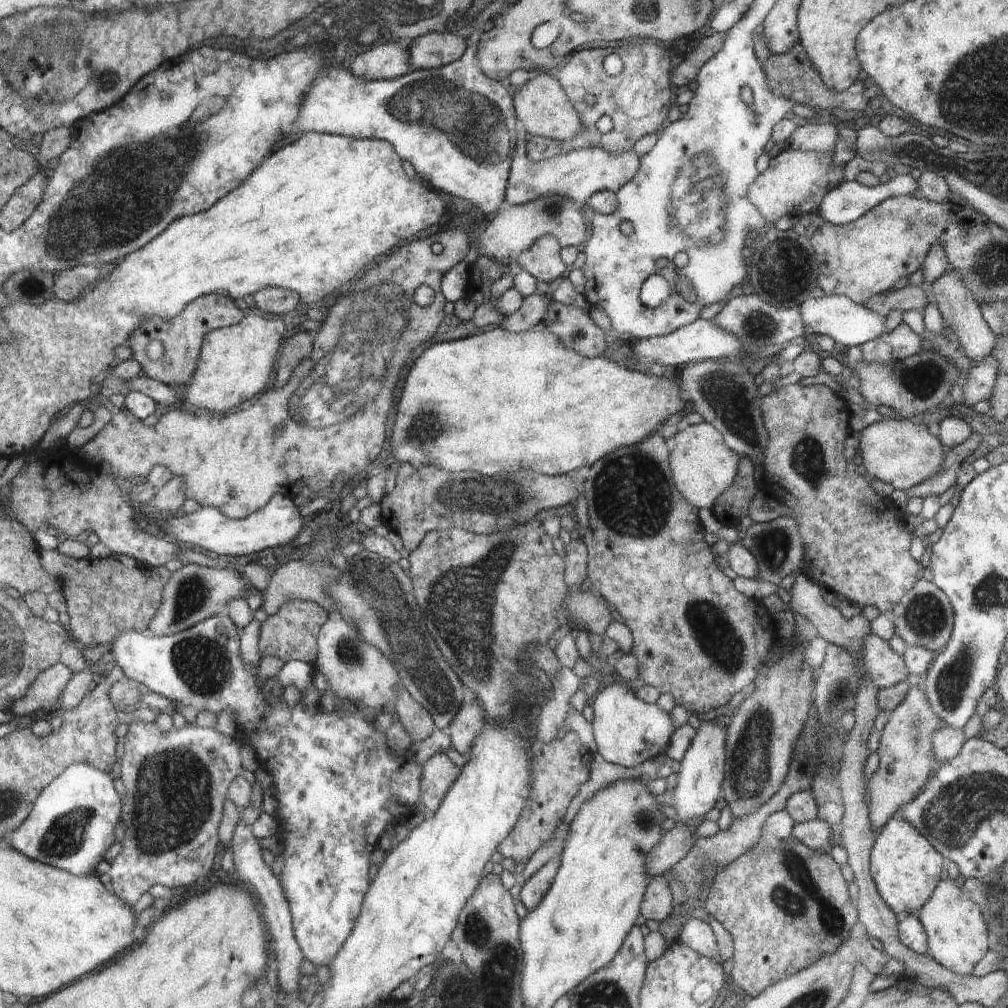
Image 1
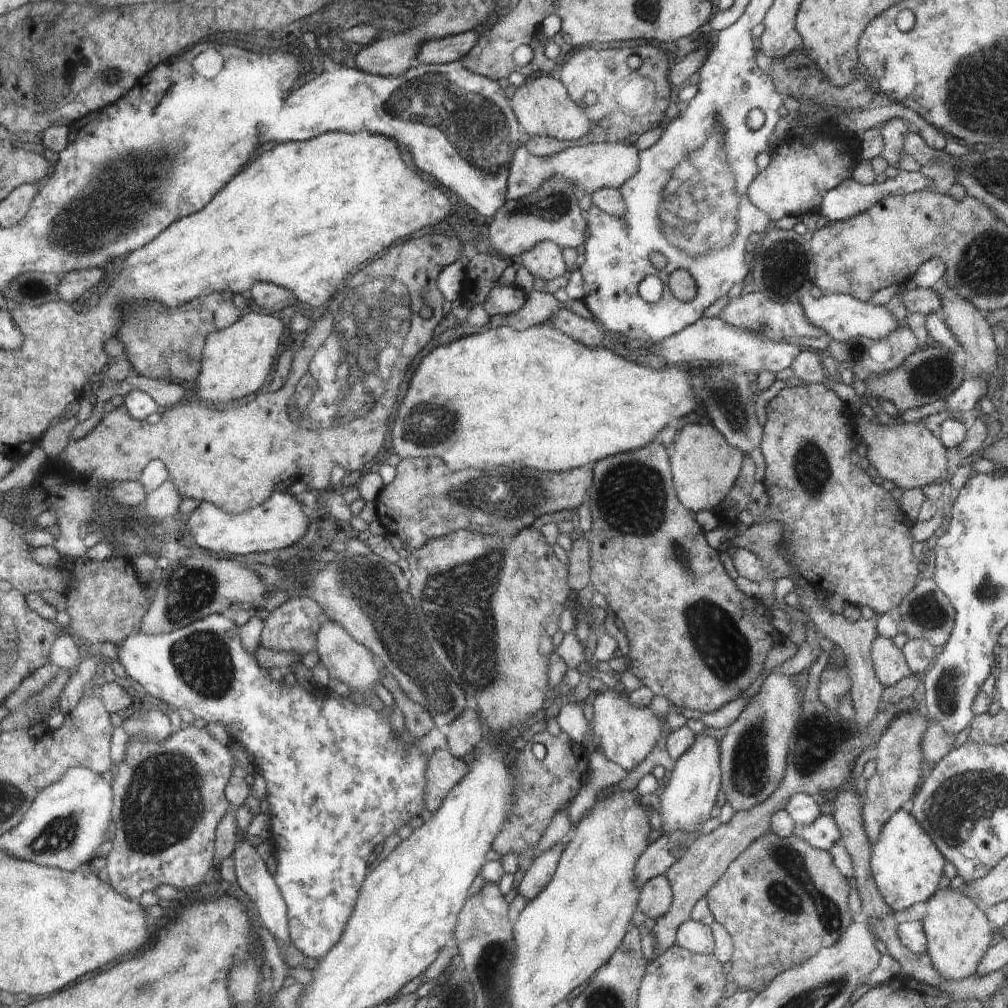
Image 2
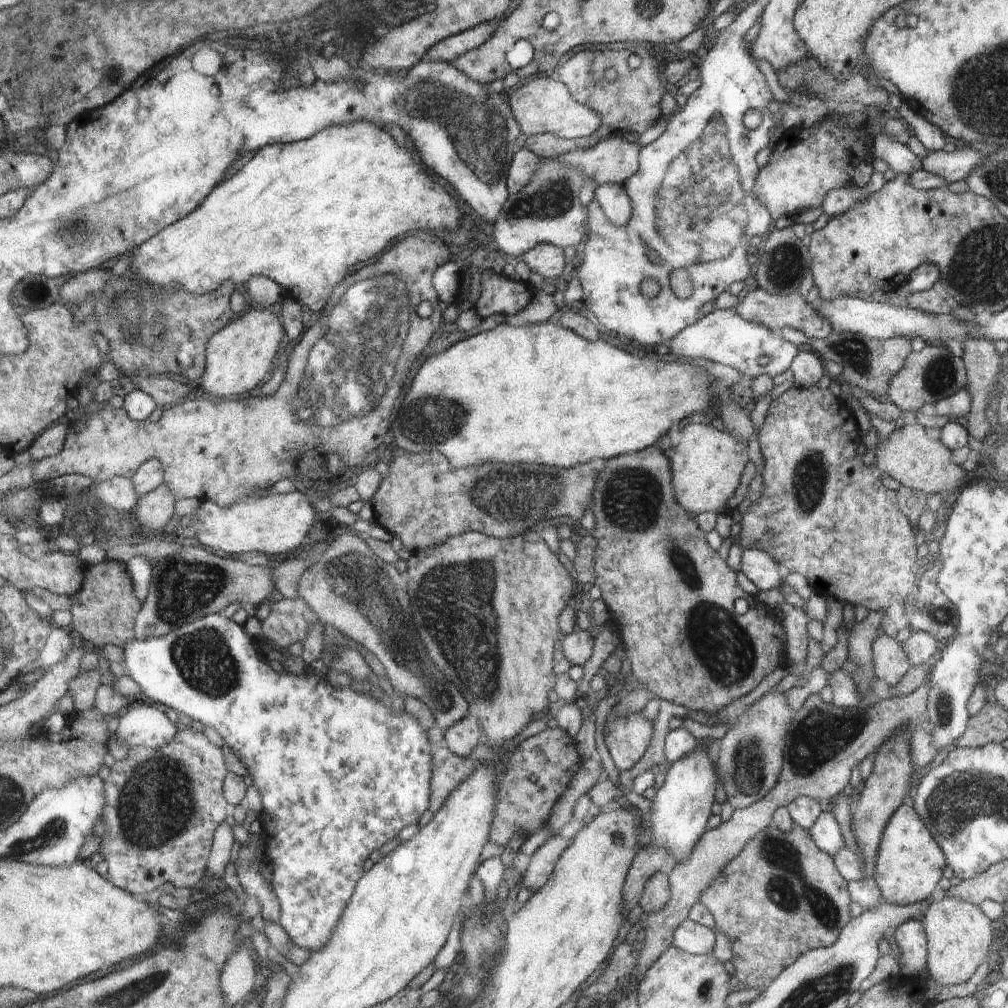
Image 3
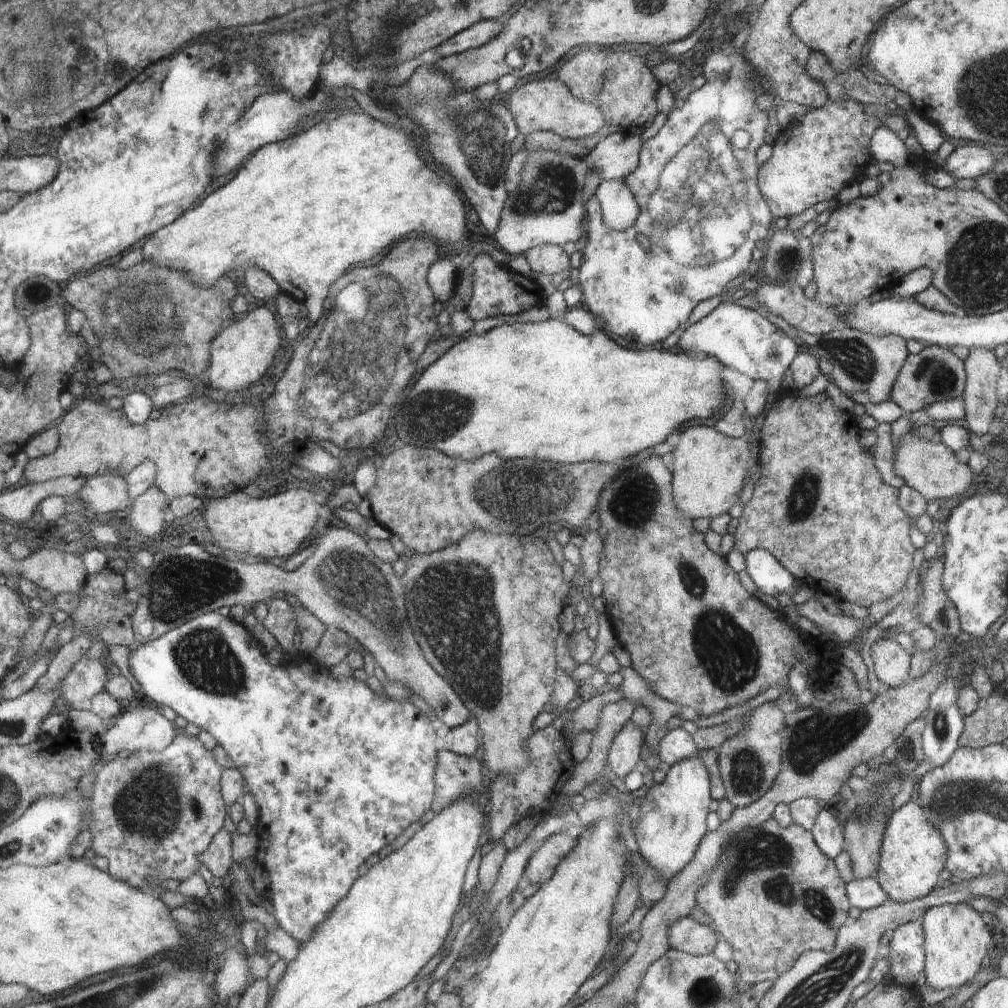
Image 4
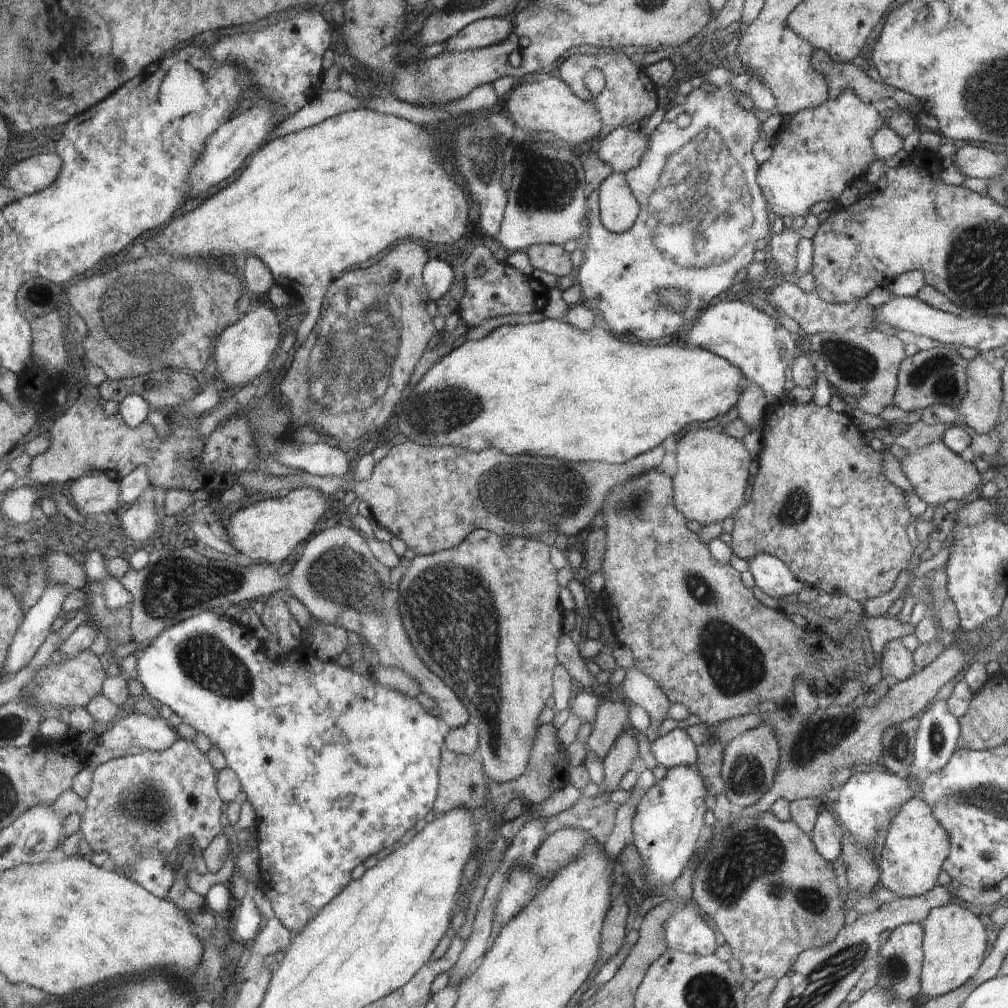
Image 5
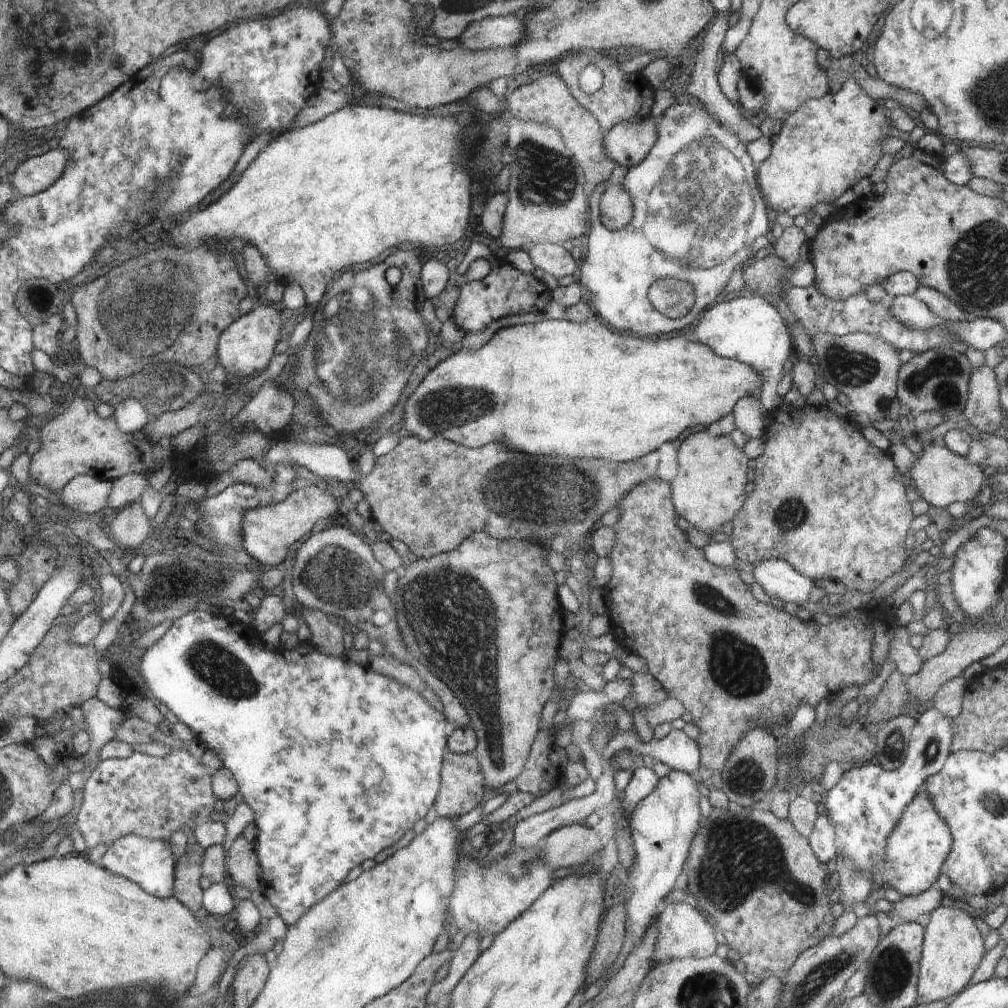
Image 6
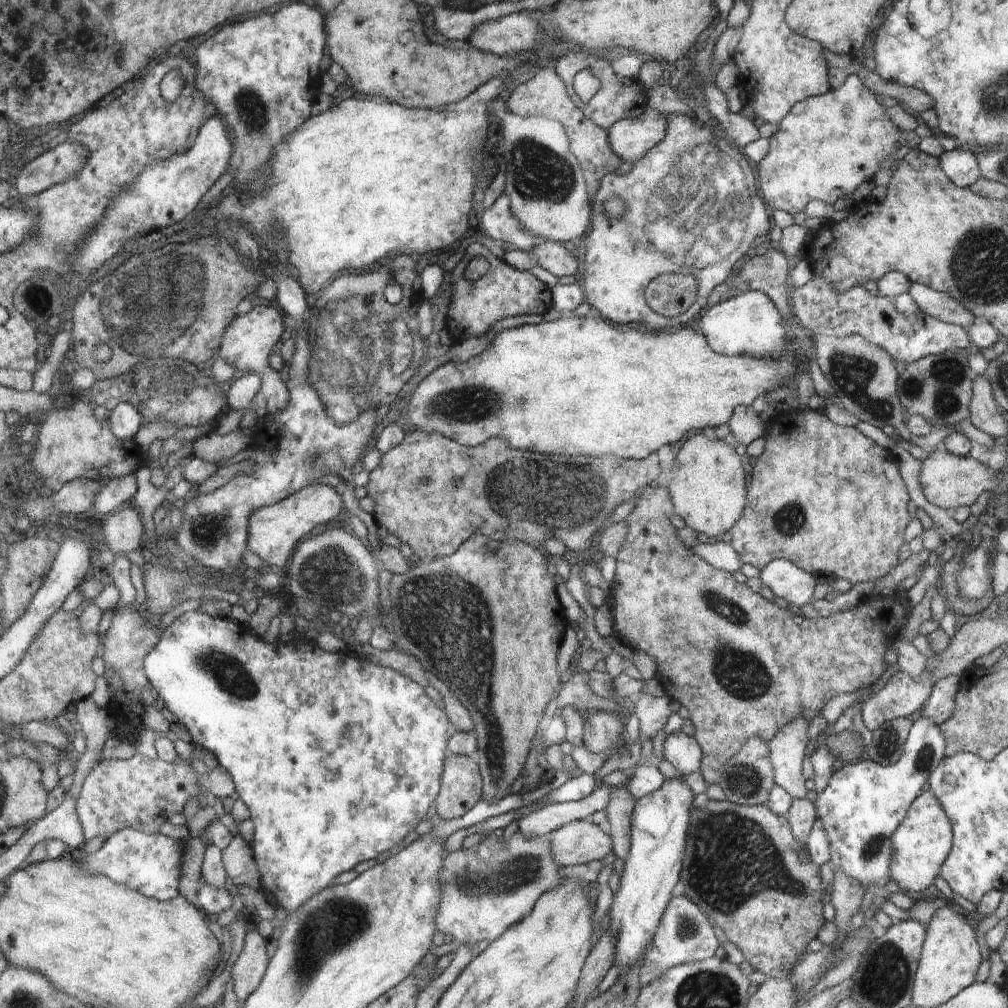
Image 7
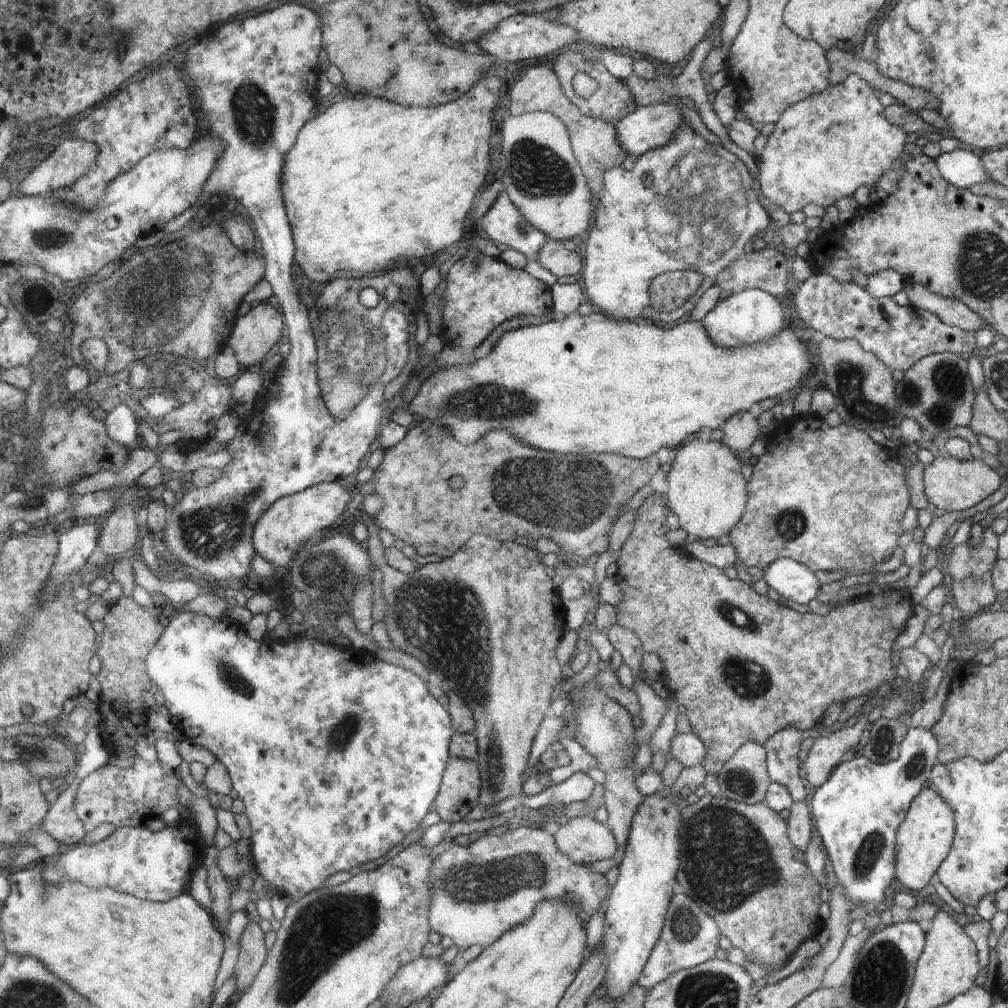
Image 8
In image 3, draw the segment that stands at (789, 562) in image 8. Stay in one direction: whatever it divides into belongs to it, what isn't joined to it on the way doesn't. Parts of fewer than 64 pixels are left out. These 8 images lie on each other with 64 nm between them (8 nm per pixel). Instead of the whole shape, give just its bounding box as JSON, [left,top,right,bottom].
[740,548,785,595]

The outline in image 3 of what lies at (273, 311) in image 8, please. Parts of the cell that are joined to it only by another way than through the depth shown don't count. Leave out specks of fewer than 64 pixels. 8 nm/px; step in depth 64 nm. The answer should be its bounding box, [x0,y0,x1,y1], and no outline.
[200,307,282,400]

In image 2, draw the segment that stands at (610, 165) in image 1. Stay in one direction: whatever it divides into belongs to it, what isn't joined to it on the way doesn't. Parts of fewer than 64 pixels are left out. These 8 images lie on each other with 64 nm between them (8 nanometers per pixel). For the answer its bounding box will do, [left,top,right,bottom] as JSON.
[507,143,640,200]

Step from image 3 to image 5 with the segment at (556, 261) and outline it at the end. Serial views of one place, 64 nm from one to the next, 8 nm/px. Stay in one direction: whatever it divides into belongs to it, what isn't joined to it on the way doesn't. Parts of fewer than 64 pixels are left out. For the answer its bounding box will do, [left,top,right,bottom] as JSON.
[526,243,572,277]

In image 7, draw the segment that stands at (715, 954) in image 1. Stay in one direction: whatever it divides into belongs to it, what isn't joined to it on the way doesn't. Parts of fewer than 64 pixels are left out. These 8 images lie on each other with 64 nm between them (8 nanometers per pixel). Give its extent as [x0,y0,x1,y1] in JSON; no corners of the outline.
[640,897,718,986]

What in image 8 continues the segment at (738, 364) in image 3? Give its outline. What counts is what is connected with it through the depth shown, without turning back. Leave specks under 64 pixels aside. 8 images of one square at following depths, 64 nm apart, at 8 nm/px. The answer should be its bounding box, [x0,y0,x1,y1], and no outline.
[702,289,784,349]

